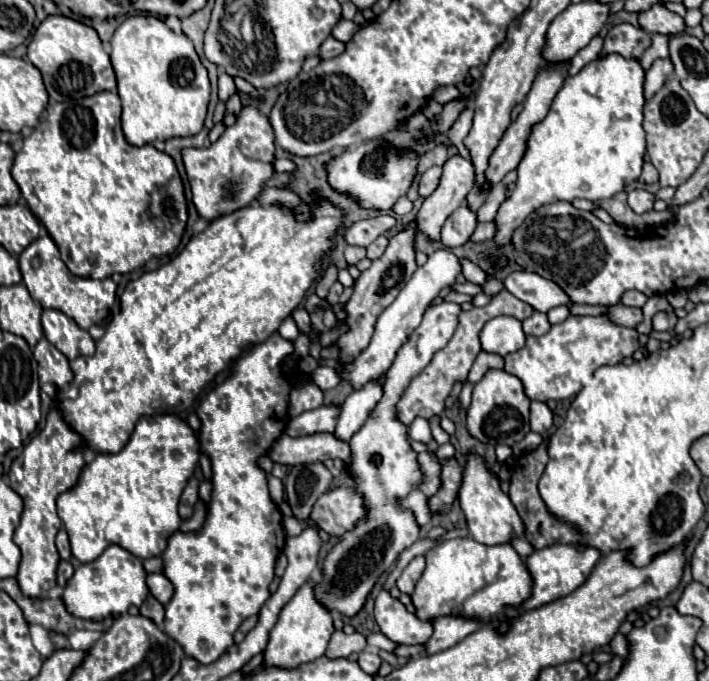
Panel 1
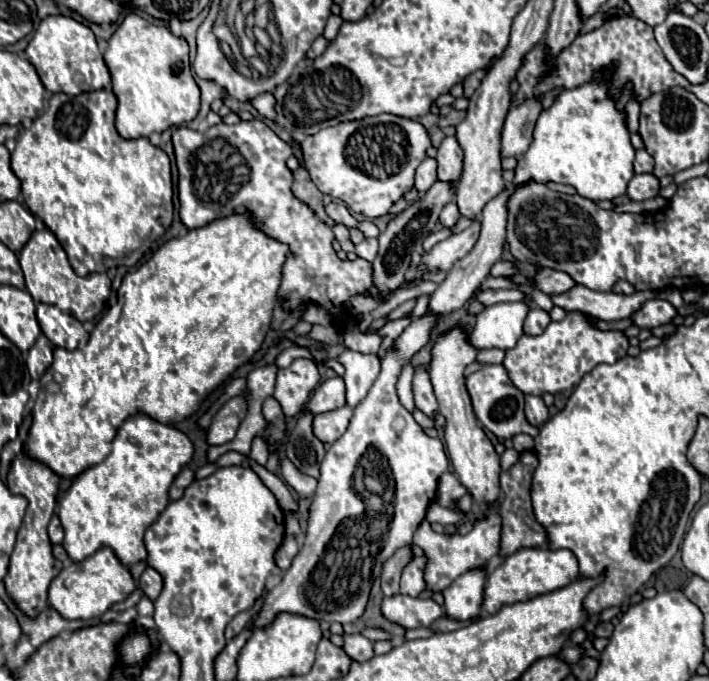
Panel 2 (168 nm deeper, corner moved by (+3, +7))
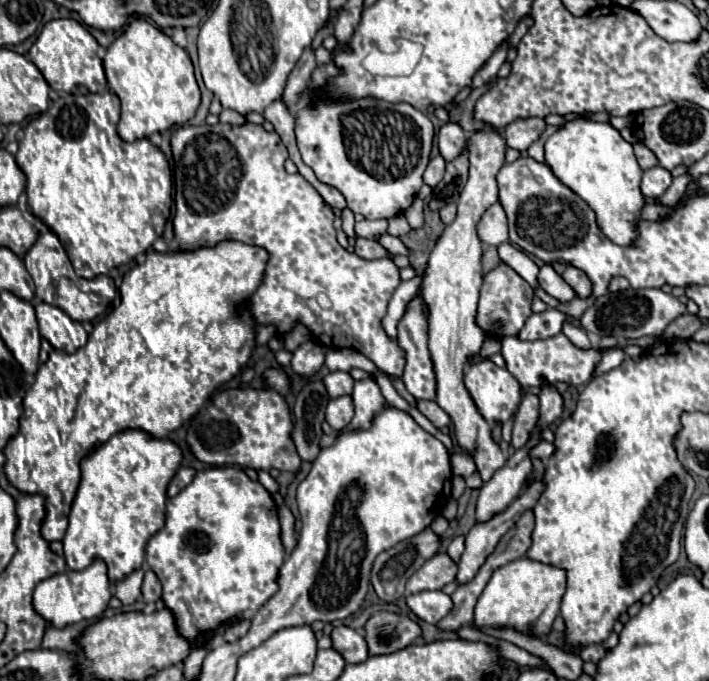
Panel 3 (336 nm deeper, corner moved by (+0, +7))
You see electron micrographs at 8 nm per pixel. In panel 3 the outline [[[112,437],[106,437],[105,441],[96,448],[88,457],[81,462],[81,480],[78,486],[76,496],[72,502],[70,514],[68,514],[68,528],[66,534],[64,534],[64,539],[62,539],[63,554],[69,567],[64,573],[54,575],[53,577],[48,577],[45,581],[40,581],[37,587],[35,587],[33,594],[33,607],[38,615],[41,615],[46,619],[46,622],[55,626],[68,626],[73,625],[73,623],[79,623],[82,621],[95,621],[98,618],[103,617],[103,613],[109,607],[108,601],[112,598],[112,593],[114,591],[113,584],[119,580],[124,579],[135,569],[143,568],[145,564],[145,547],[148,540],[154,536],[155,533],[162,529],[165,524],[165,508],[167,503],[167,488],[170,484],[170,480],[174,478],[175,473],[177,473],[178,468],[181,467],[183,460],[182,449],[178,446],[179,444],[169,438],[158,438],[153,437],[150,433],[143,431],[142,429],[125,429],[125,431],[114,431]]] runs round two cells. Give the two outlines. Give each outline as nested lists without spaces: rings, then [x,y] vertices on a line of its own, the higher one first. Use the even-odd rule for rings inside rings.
[[[125,429],[125,431],[114,431],[112,437],[106,437],[105,441],[96,448],[88,457],[81,462],[81,480],[78,486],[76,496],[72,502],[70,514],[68,514],[68,528],[66,534],[64,534],[64,539],[62,539],[63,554],[69,569],[72,570],[82,570],[90,566],[96,559],[103,559],[106,563],[108,569],[108,578],[112,580],[113,583],[124,579],[135,569],[143,568],[145,564],[145,547],[148,540],[154,536],[155,533],[162,529],[165,524],[165,508],[167,503],[167,488],[170,484],[170,480],[174,478],[175,473],[177,473],[178,468],[181,467],[183,460],[182,449],[178,446],[179,444],[169,438],[158,438],[153,437],[150,433],[143,431],[142,429]]]
[[[96,559],[82,570],[67,569],[64,573],[40,581],[33,594],[33,607],[46,622],[55,626],[68,626],[82,621],[95,621],[103,617],[109,607],[108,601],[114,591],[113,582],[108,578],[108,569],[103,559]]]

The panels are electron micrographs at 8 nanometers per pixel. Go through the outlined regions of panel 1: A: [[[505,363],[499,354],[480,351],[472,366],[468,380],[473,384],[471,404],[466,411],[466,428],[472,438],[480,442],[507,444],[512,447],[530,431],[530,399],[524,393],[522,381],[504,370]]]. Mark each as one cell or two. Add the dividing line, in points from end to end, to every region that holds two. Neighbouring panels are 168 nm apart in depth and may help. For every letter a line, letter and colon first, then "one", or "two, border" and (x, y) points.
A: two, border (503, 369), (489, 369), (473, 385)

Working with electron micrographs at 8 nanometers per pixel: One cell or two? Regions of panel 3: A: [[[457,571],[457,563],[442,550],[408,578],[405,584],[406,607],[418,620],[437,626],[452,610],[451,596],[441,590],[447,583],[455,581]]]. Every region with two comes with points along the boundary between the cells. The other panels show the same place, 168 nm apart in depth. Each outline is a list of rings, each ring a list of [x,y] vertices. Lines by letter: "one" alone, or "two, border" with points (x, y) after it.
A: two, border (440, 590), (414, 592), (405, 596)

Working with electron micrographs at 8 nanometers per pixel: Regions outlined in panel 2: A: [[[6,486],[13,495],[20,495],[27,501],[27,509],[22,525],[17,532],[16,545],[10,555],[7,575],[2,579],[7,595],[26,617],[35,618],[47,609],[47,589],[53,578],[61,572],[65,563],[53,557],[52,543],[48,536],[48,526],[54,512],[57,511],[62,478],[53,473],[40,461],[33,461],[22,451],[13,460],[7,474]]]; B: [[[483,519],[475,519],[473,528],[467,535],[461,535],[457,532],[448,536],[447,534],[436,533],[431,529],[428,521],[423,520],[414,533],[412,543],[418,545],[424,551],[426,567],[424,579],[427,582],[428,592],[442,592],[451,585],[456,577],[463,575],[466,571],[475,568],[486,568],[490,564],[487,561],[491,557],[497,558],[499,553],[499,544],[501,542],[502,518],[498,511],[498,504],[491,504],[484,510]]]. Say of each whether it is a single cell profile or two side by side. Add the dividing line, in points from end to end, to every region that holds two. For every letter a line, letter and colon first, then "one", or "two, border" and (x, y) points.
A: one
B: one

